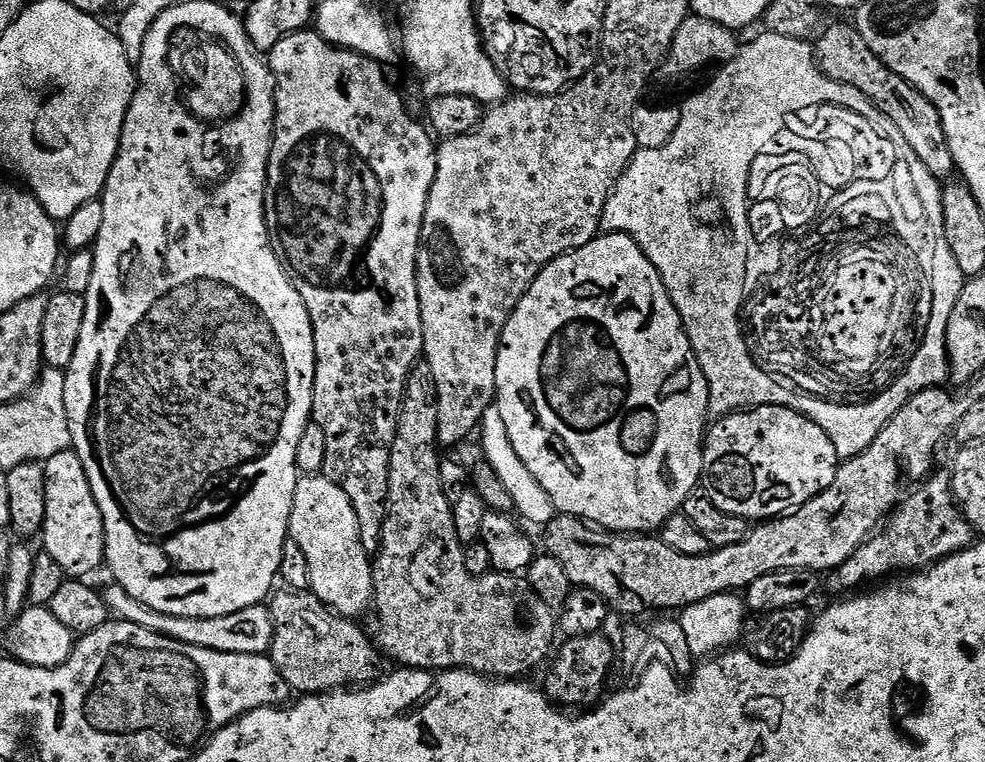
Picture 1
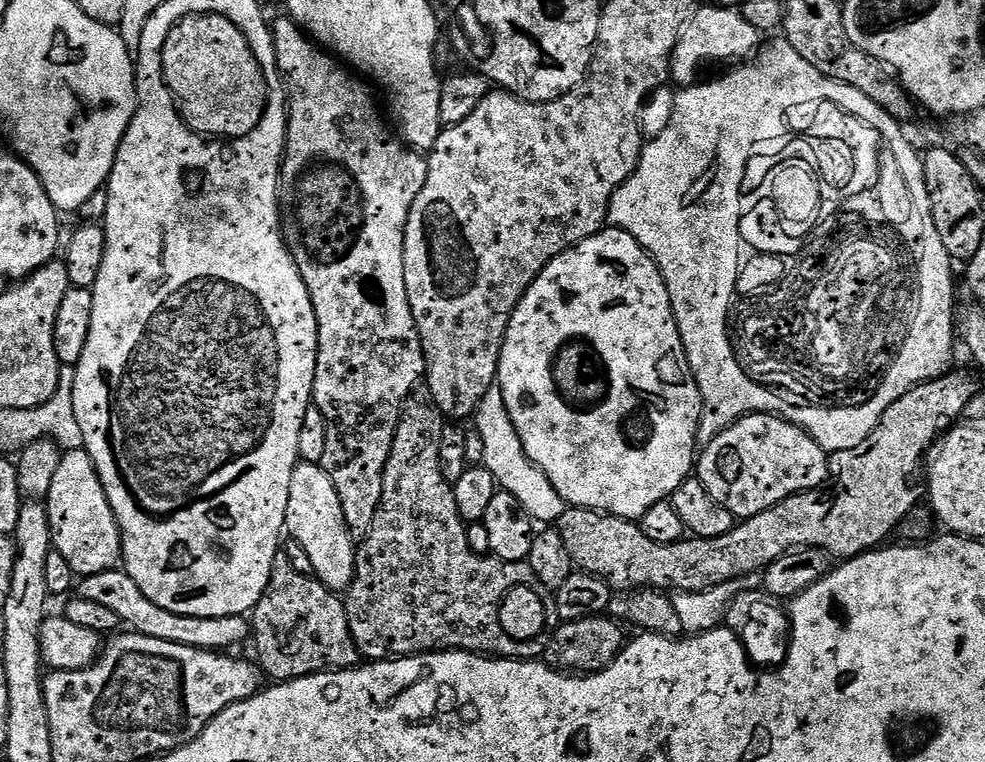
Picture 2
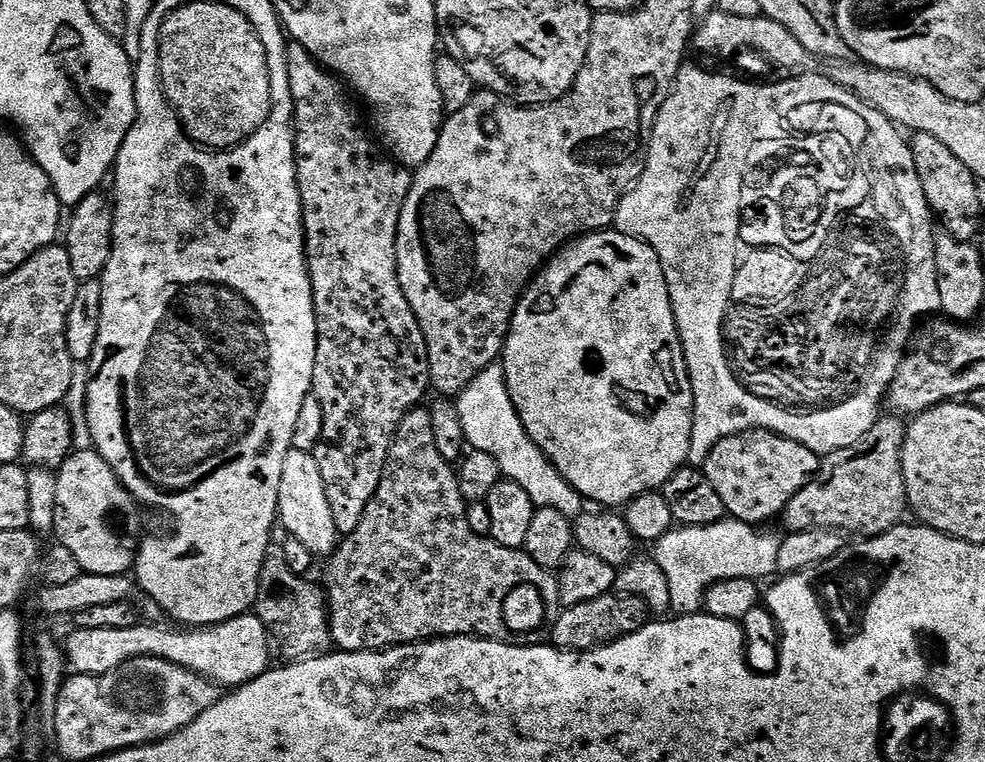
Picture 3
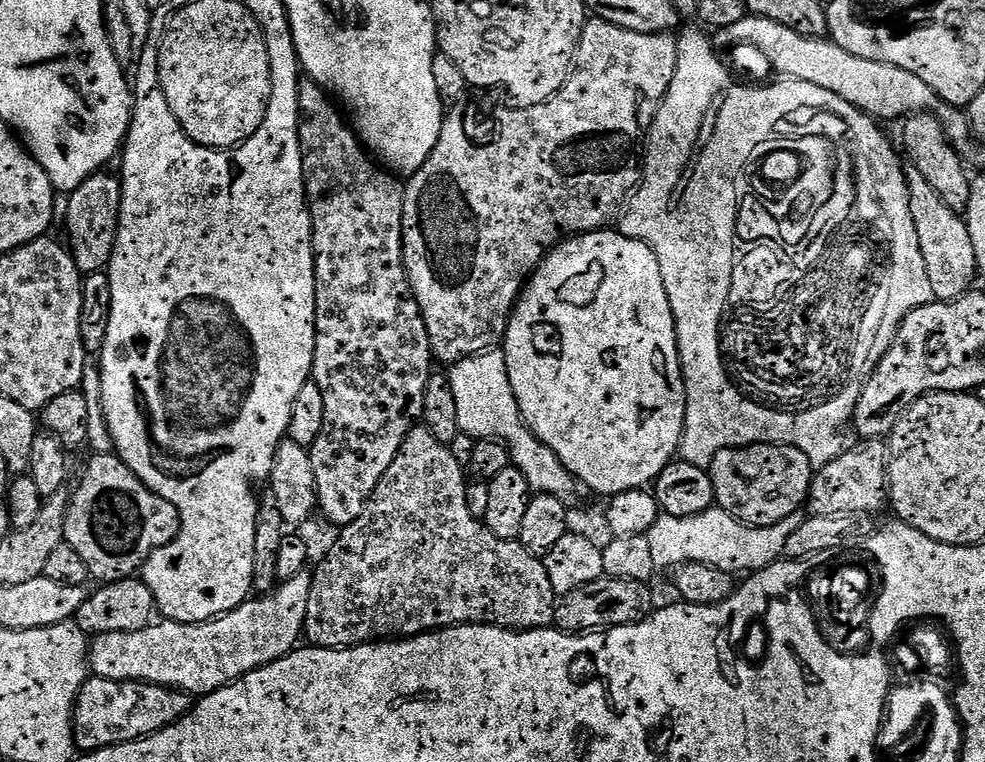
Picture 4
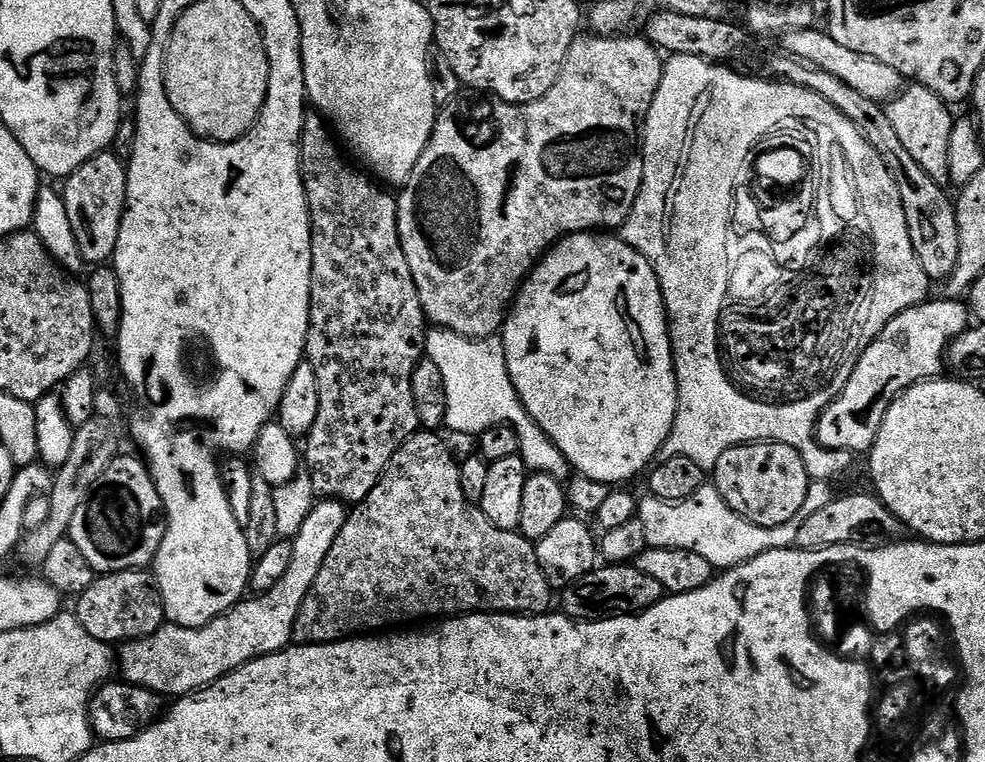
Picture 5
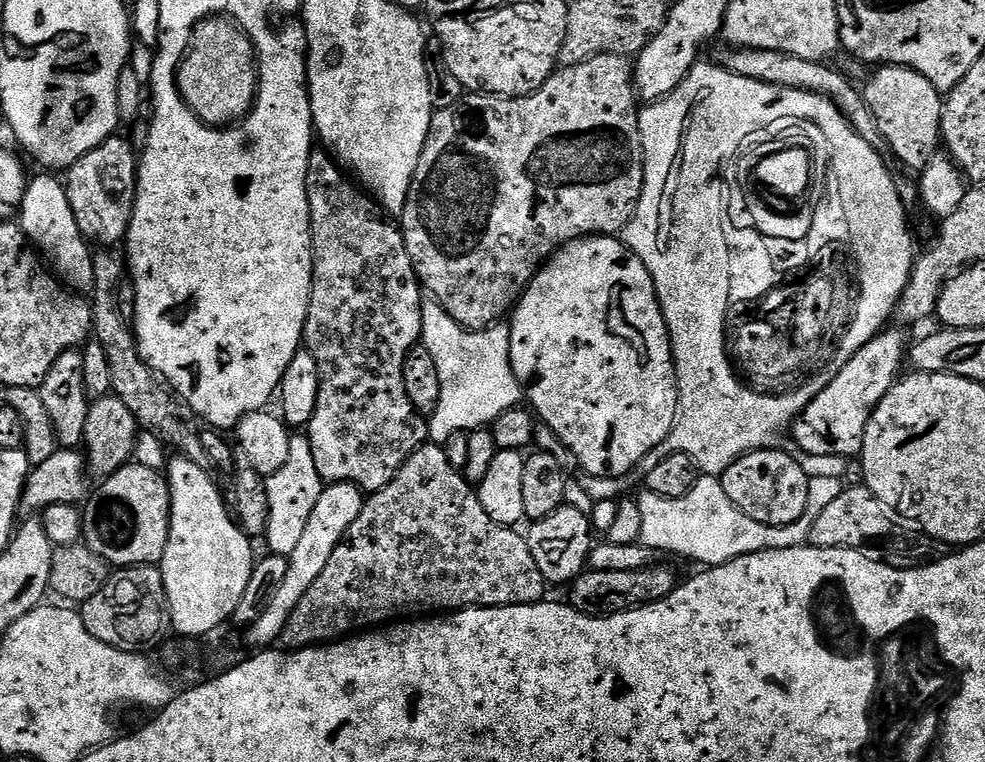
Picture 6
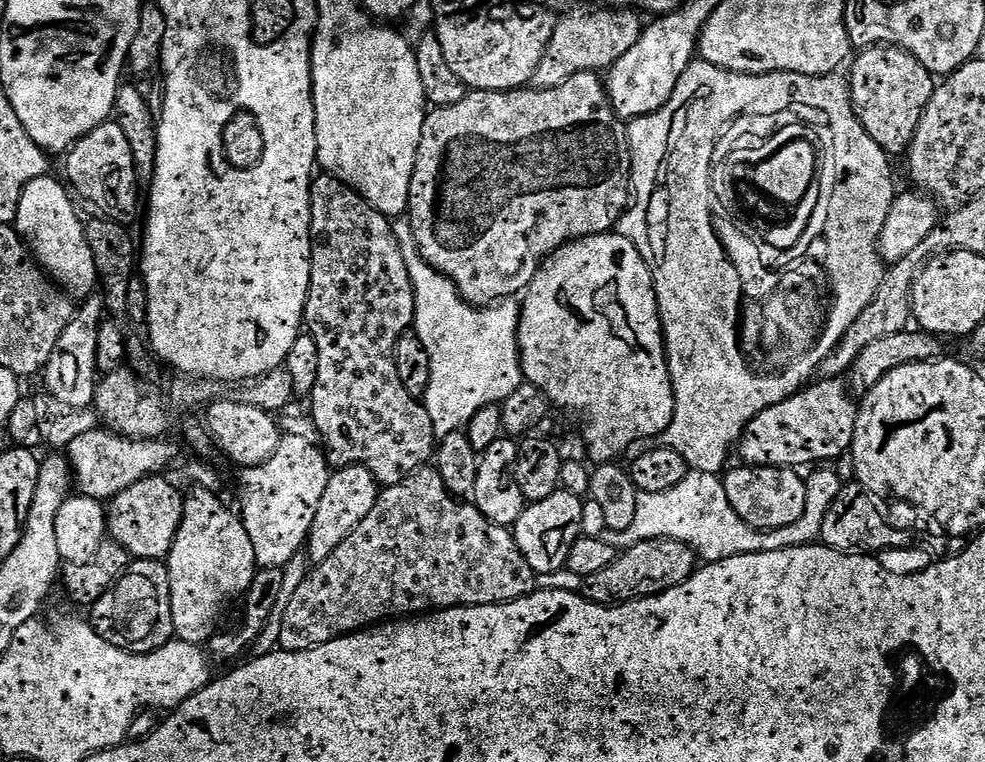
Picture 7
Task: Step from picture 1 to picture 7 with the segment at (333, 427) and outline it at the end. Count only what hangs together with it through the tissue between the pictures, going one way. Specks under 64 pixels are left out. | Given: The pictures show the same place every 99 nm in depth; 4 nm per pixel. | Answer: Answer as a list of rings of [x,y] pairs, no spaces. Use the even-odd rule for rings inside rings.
[[[320,174],[313,179],[312,193],[312,265],[310,266],[310,290],[304,307],[303,327],[307,335],[314,338],[318,346],[318,382],[314,382],[314,390],[310,397],[312,409],[310,415],[319,443],[329,465],[333,469],[348,468],[352,464],[361,464],[370,474],[374,474],[377,485],[387,486],[402,482],[419,468],[425,467],[433,459],[437,449],[438,437],[434,434],[434,426],[430,422],[430,414],[425,410],[423,403],[417,397],[411,396],[402,386],[398,378],[398,366],[394,366],[394,346],[404,332],[409,331],[416,322],[416,307],[414,306],[414,288],[410,282],[410,274],[406,270],[406,258],[402,258],[402,246],[396,237],[393,221],[382,215],[366,198],[362,198],[350,186],[346,186],[338,178],[327,174]]]

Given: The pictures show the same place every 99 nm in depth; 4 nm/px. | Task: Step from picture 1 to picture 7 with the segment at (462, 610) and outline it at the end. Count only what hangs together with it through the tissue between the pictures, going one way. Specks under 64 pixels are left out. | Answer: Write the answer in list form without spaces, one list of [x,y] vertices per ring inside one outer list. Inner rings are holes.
[[[432,466],[419,468],[417,472],[410,474],[402,482],[387,485],[377,498],[374,510],[370,510],[370,514],[366,514],[366,518],[362,518],[362,522],[358,522],[356,529],[344,539],[342,546],[338,546],[334,550],[334,554],[330,554],[330,558],[315,565],[309,571],[305,581],[298,586],[294,598],[290,601],[290,606],[286,609],[286,614],[283,615],[279,647],[286,652],[301,652],[317,648],[319,644],[336,640],[340,636],[349,636],[352,632],[379,625],[381,622],[392,622],[397,618],[412,618],[417,614],[427,614],[442,608],[473,608],[487,604],[505,604],[537,591],[538,577],[534,570],[530,570],[530,562],[526,562],[526,558],[522,558],[522,550],[518,550],[515,535],[505,525],[490,522],[490,518],[486,518],[476,509],[475,503],[462,503],[466,502],[461,502],[448,491],[446,483],[443,482],[436,468]]]

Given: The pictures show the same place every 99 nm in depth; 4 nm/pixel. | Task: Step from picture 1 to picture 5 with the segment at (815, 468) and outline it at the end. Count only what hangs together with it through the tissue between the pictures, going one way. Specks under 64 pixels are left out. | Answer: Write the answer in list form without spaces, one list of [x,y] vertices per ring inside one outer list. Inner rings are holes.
[[[771,442],[743,444],[726,450],[712,469],[710,480],[730,510],[763,528],[790,522],[802,507],[810,483],[802,454],[794,446]]]

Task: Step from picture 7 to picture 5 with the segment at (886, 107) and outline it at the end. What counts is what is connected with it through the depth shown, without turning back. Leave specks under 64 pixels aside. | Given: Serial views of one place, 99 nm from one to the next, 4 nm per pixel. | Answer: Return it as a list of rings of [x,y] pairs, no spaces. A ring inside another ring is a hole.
[[[909,83],[896,95],[895,100],[889,100],[887,105],[891,125],[898,134],[902,146],[914,157],[914,162],[934,178],[941,186],[949,183],[950,174],[950,134],[954,123],[953,109],[938,94],[926,90],[920,84]]]

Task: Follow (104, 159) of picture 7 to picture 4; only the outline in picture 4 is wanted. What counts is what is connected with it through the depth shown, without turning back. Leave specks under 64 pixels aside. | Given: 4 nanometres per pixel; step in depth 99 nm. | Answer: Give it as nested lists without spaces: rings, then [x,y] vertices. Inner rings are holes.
[[[104,170],[94,173],[67,197],[68,240],[66,239],[66,244],[81,274],[105,271],[114,254],[120,225],[122,190],[119,175],[107,176],[106,173],[107,171]]]

